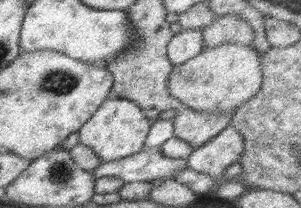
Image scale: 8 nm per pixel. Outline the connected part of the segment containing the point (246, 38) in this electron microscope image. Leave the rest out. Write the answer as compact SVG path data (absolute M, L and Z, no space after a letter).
M218 16L211 26L202 30L205 48L215 48L224 44L251 46L254 32L247 22L237 16Z

